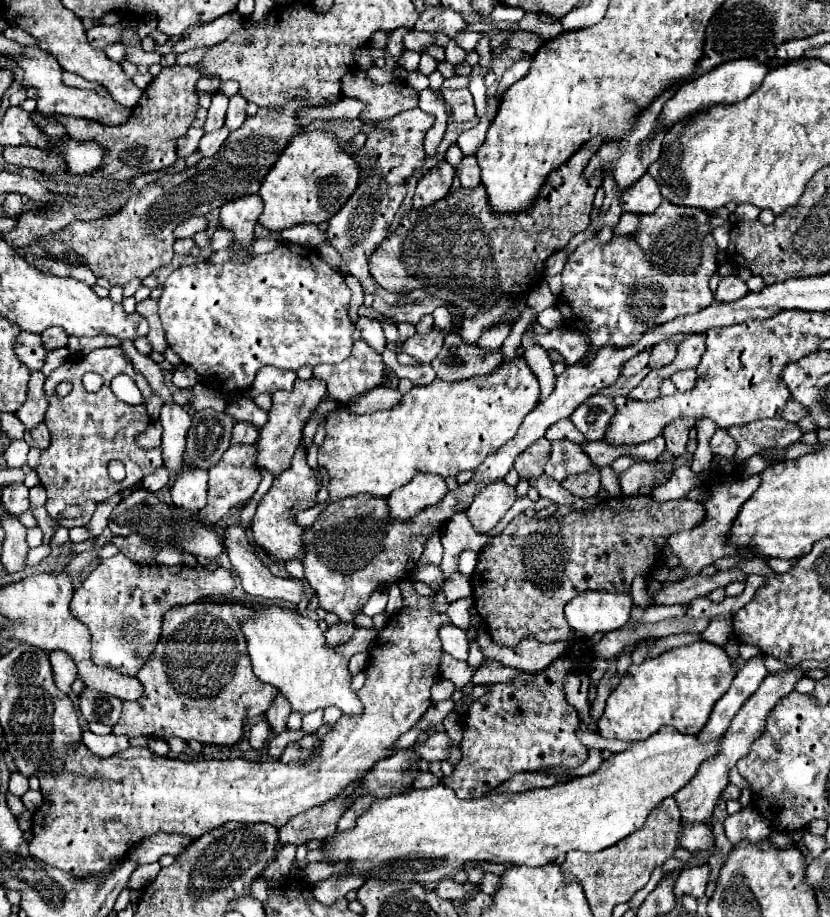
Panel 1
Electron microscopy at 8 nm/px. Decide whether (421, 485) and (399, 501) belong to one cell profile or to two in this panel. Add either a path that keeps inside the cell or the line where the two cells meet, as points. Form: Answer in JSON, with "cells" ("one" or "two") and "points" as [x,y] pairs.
{"cells":"one","points":[[406,491]]}

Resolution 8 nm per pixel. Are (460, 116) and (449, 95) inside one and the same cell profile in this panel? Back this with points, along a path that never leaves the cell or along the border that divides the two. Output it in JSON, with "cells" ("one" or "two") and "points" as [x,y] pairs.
{"cells":"one","points":[[455,106]]}

